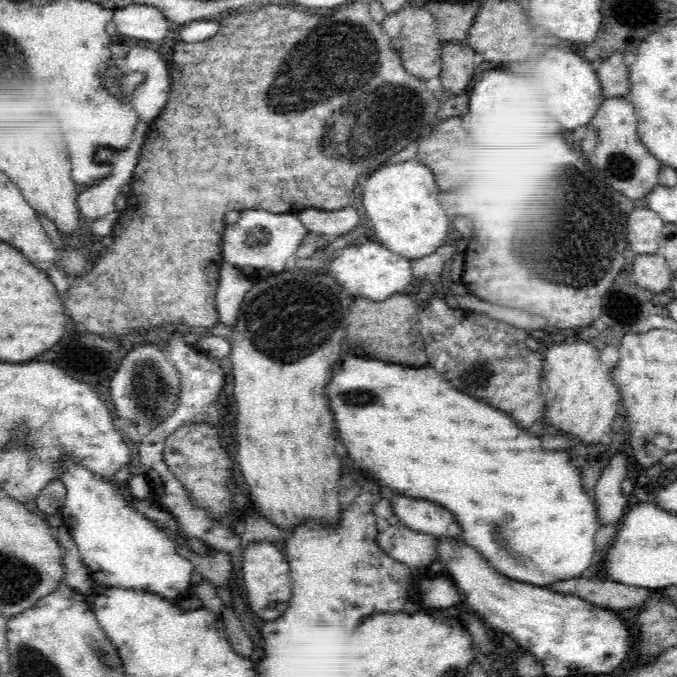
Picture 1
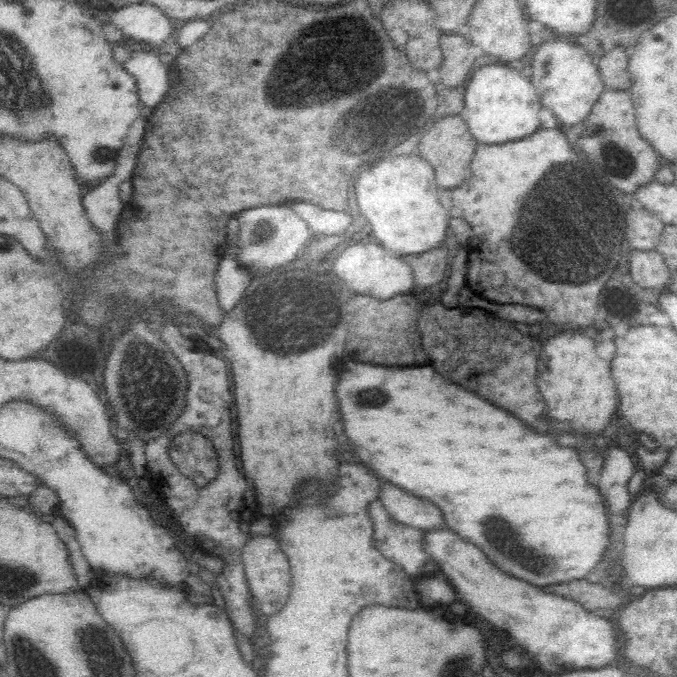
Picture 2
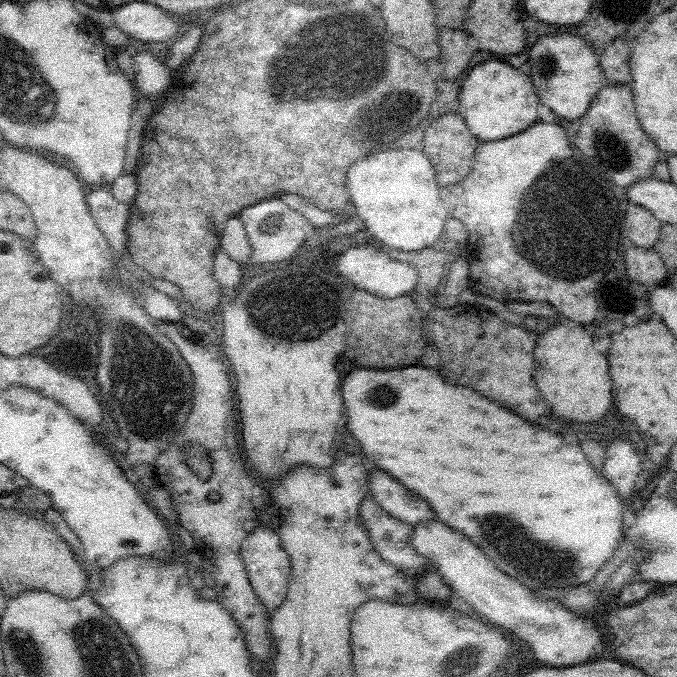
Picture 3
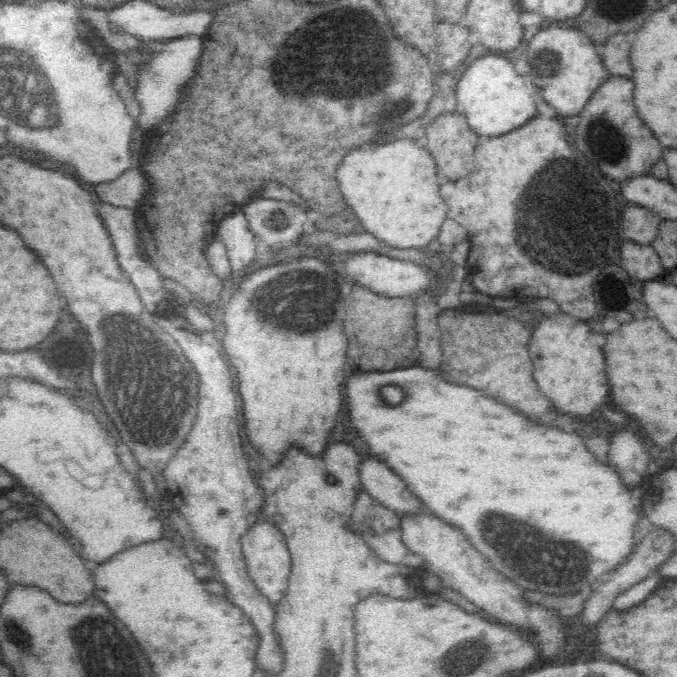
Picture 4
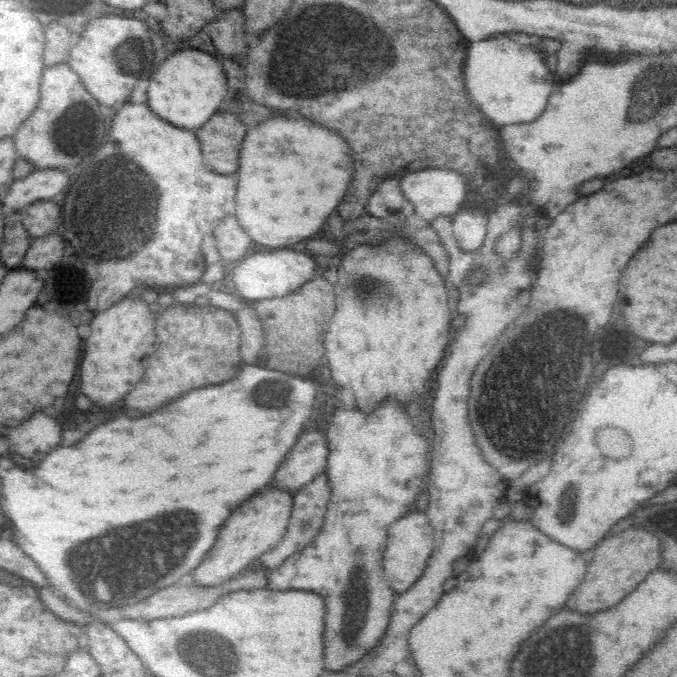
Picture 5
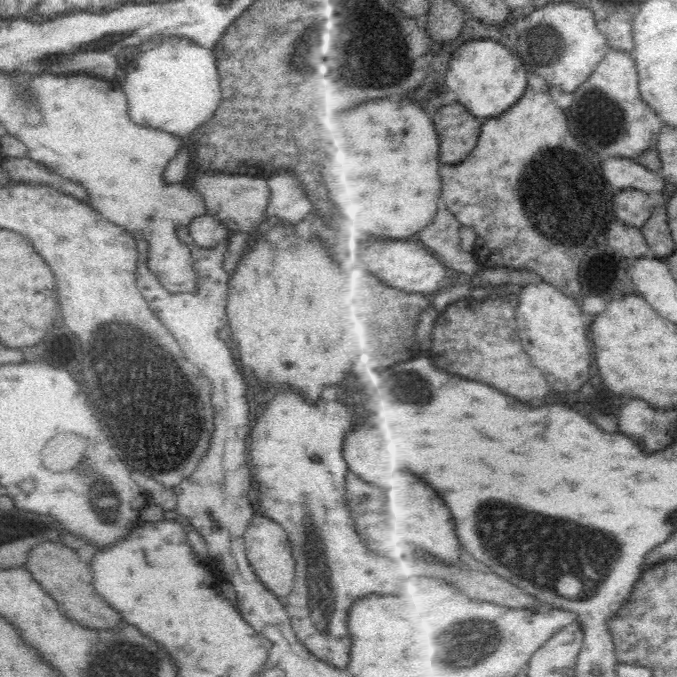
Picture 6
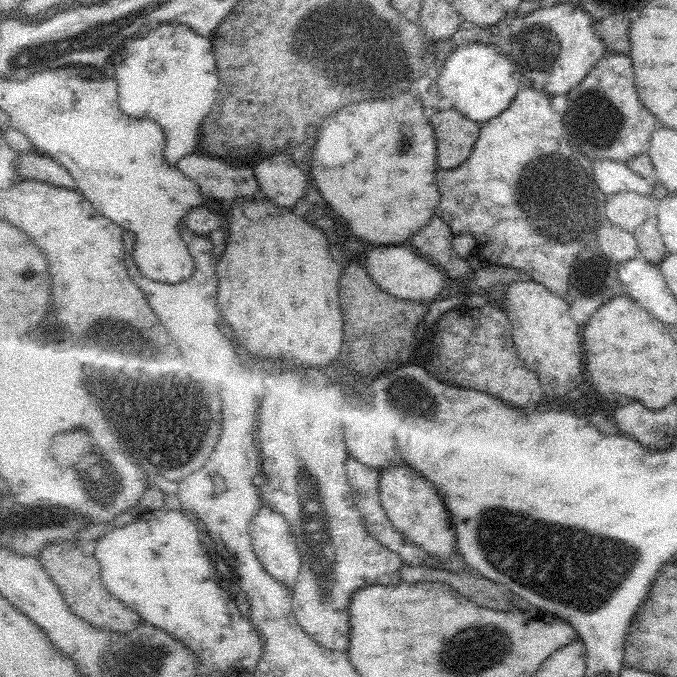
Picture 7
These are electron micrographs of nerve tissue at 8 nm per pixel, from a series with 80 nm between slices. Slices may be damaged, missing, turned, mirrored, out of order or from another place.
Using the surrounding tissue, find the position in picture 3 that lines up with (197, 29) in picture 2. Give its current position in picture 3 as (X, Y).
(197, 29)

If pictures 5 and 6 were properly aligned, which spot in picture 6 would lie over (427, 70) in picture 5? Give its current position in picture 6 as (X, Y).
(250, 78)

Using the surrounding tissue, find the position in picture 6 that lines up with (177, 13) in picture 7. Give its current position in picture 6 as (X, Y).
(183, 22)

